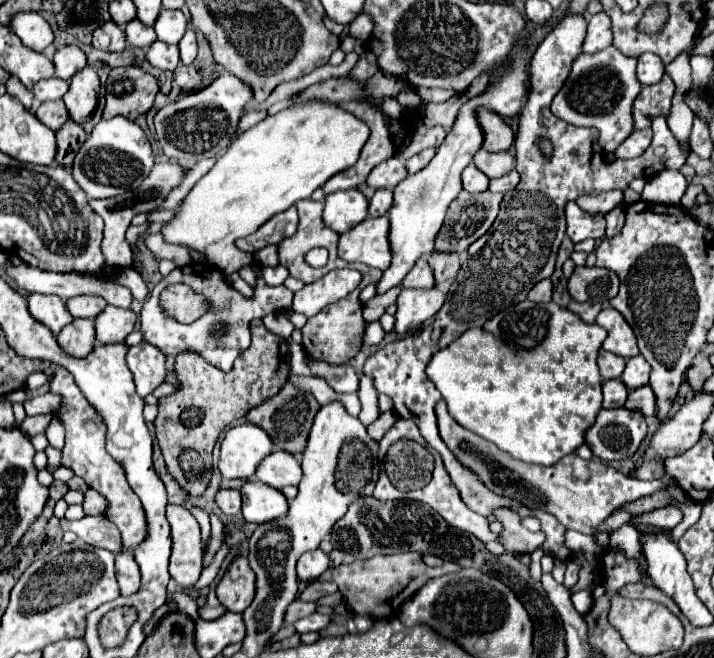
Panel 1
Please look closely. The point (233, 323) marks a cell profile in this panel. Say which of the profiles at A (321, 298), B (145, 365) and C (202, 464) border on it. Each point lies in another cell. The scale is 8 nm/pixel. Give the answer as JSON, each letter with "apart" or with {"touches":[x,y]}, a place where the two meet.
{"A":{"touches":[292,300]},"B":{"touches":[156,346]},"C":{"touches":[234,360]}}

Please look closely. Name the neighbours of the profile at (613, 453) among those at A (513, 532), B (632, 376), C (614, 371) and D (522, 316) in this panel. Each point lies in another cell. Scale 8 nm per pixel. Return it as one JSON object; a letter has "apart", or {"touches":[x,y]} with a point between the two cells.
{"A":"apart","B":"apart","C":"apart","D":{"touches":[592,424]}}

